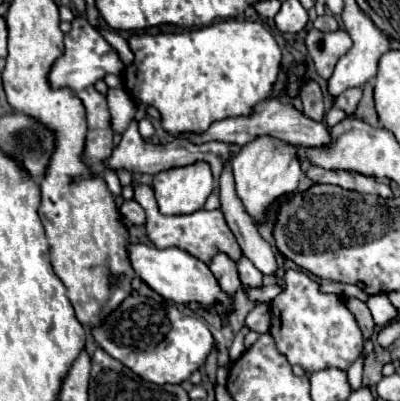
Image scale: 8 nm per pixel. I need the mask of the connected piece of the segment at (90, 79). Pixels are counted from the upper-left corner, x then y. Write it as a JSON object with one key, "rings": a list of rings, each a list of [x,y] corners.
{"rings":[[[77,17],[71,25],[73,25],[71,31],[65,35],[65,55],[59,57],[59,61],[55,61],[49,73],[51,87],[69,87],[71,91],[77,93],[89,85],[95,85],[99,79],[103,79],[109,73],[113,75],[123,73],[125,65],[119,59],[117,51],[97,33],[97,29],[89,25],[85,17]]]}

